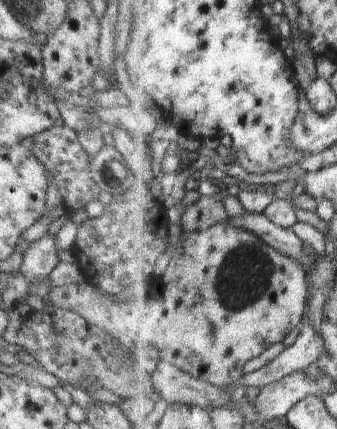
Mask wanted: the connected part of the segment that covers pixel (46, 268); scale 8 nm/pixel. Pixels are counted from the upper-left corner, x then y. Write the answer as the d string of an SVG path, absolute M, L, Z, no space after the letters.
M49 233L26 249L22 257L20 272L29 284L35 284L38 280L49 277L60 261L56 251L55 239L52 239Z

